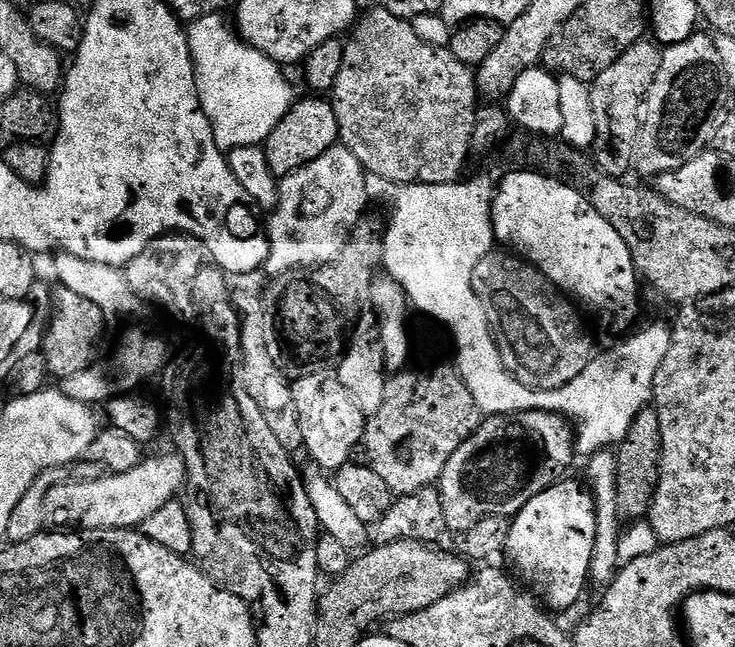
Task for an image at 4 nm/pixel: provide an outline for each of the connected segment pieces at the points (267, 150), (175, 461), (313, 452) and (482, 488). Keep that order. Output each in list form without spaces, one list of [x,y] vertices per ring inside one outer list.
[[[297,99],[291,110],[282,118],[282,122],[274,126],[274,130],[262,145],[266,162],[270,162],[270,170],[278,178],[306,167],[310,162],[322,158],[322,154],[326,154],[331,148],[337,147],[340,131],[331,99],[312,99],[316,100]]]
[[[179,454],[172,456],[152,456],[141,459],[134,470],[125,472],[114,472],[103,474],[95,478],[80,478],[75,482],[63,482],[54,485],[45,496],[44,500],[44,523],[52,530],[83,530],[86,532],[97,532],[108,528],[130,528],[135,529],[143,525],[144,521],[150,519],[162,506],[173,503],[176,496],[181,495],[186,484],[186,473],[184,471],[184,460]]]
[[[322,372],[301,376],[291,385],[291,390],[294,406],[298,406],[298,422],[304,439],[302,448],[320,467],[317,469],[335,470],[349,463],[354,446],[363,441],[366,417],[358,402],[350,398],[350,390],[342,386],[339,375]]]
[[[530,410],[511,412],[509,416],[485,415],[478,430],[468,433],[462,446],[449,455],[440,470],[438,487],[447,531],[465,532],[487,516],[517,516],[526,502],[563,477],[560,475],[567,470],[572,452],[573,433],[554,412]]]

